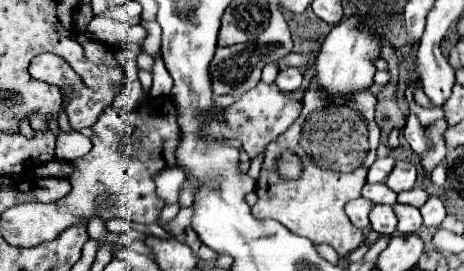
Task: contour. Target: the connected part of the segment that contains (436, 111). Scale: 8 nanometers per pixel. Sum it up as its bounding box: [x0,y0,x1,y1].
[411,104,445,126]

